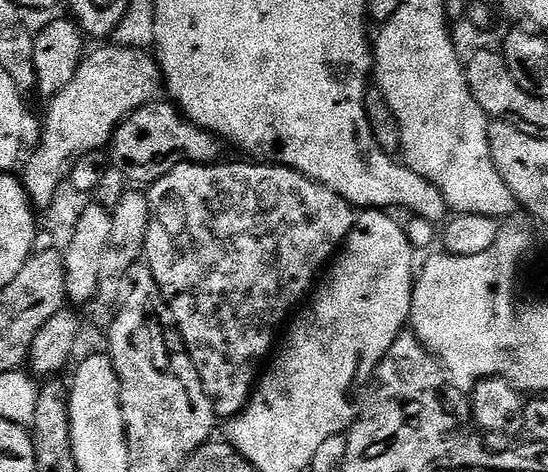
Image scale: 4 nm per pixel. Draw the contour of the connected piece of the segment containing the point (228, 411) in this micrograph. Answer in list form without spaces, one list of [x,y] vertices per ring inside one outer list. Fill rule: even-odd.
[[[228,160],[222,161],[220,164],[184,162],[182,166],[177,166],[171,172],[167,172],[167,176],[152,183],[148,187],[149,194],[147,193],[149,227],[146,232],[143,261],[150,266],[150,274],[155,278],[155,284],[162,290],[165,306],[173,313],[173,319],[177,321],[184,353],[189,353],[188,361],[198,370],[206,396],[210,398],[211,404],[214,406],[216,417],[221,420],[234,418],[240,410],[245,409],[249,397],[253,394],[253,387],[257,385],[263,363],[274,353],[279,331],[286,325],[290,315],[306,301],[307,295],[314,289],[319,275],[330,265],[331,259],[344,246],[345,239],[353,231],[355,221],[355,208],[347,200],[343,200],[343,196],[339,196],[339,192],[308,178],[298,170],[292,170],[289,166],[257,165],[261,166],[252,166],[249,162],[228,162]],[[185,314],[251,314],[251,322],[185,322]]]

